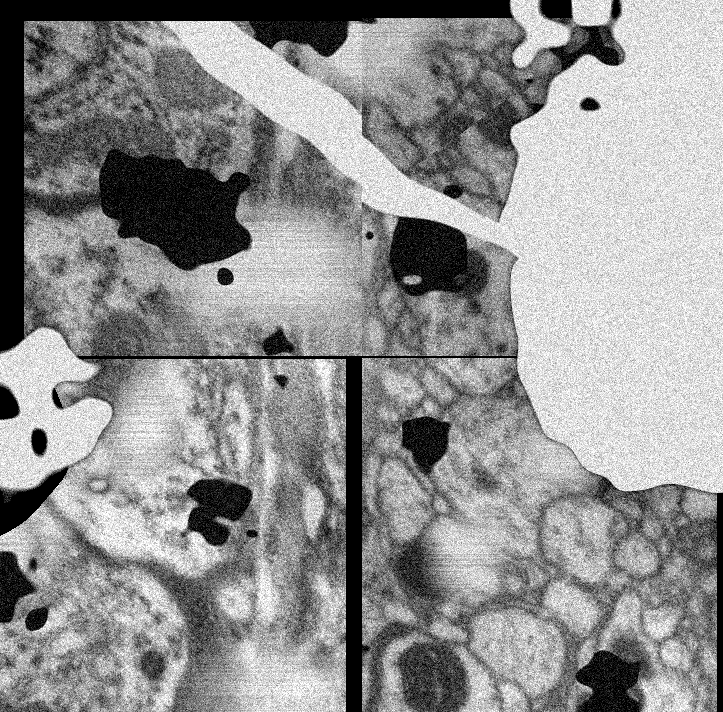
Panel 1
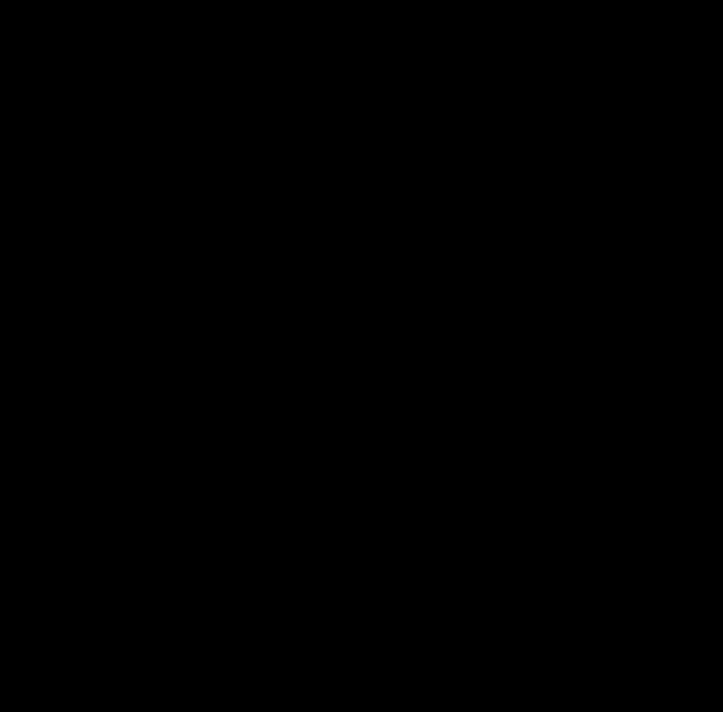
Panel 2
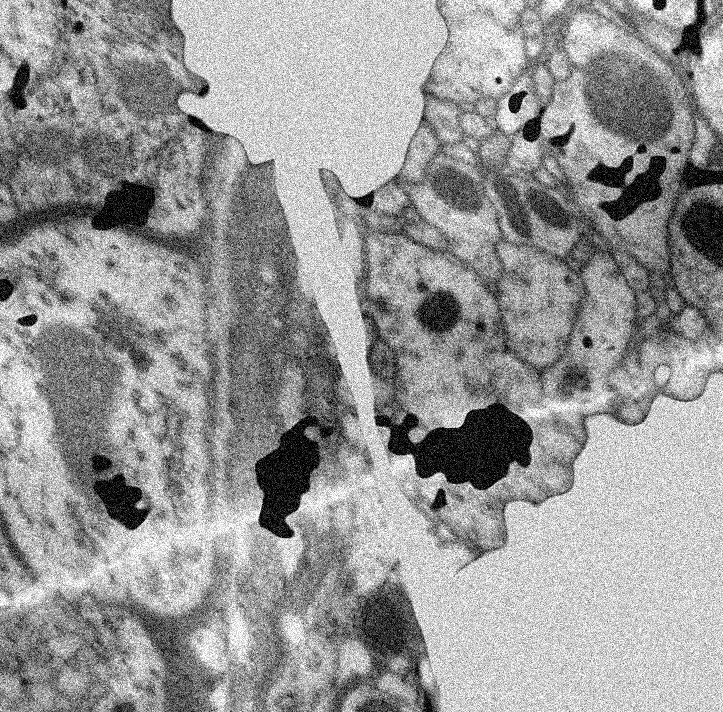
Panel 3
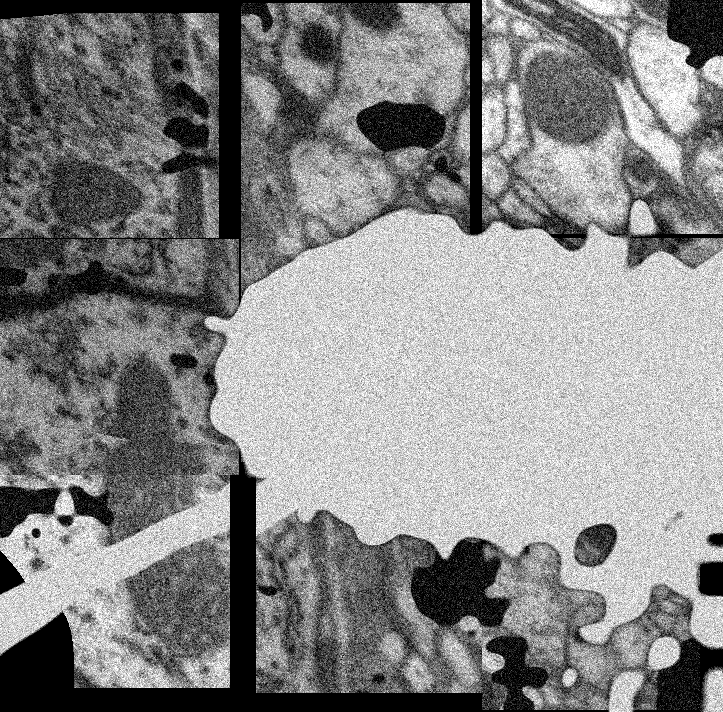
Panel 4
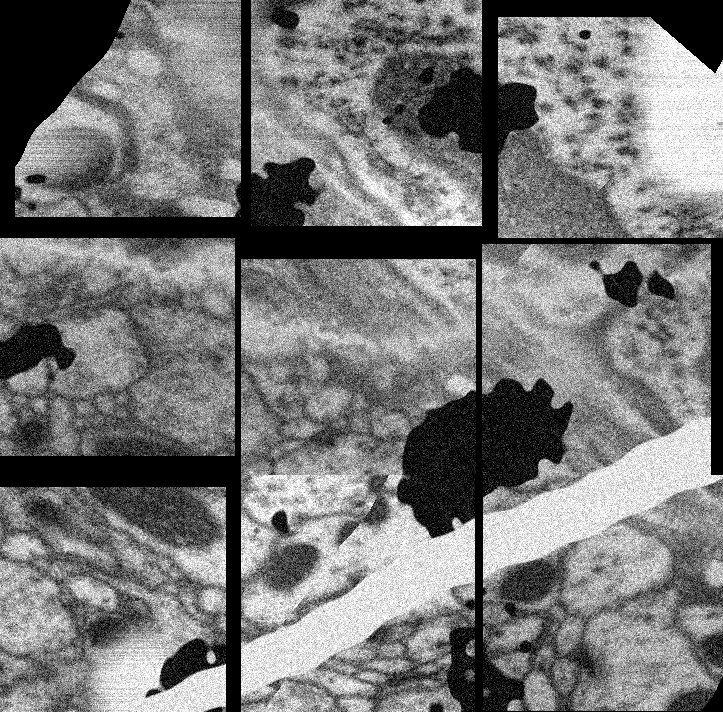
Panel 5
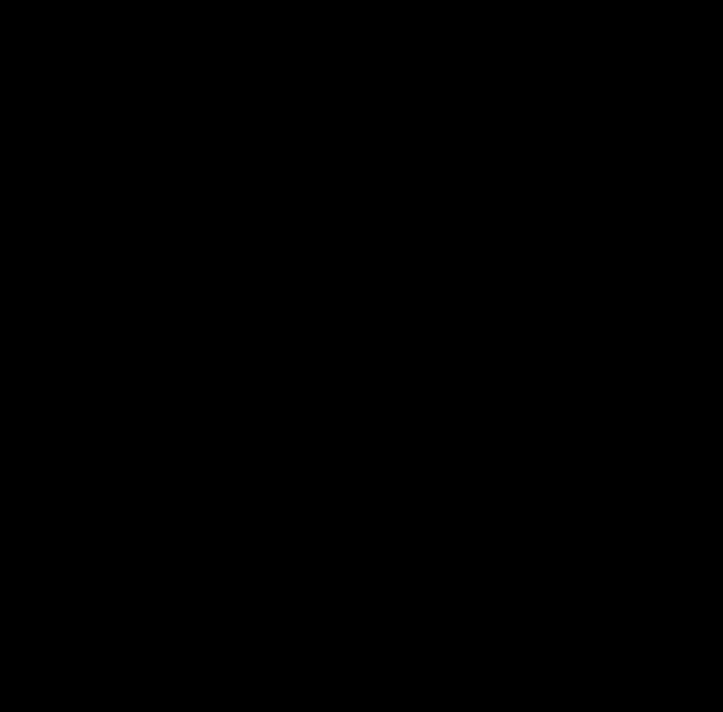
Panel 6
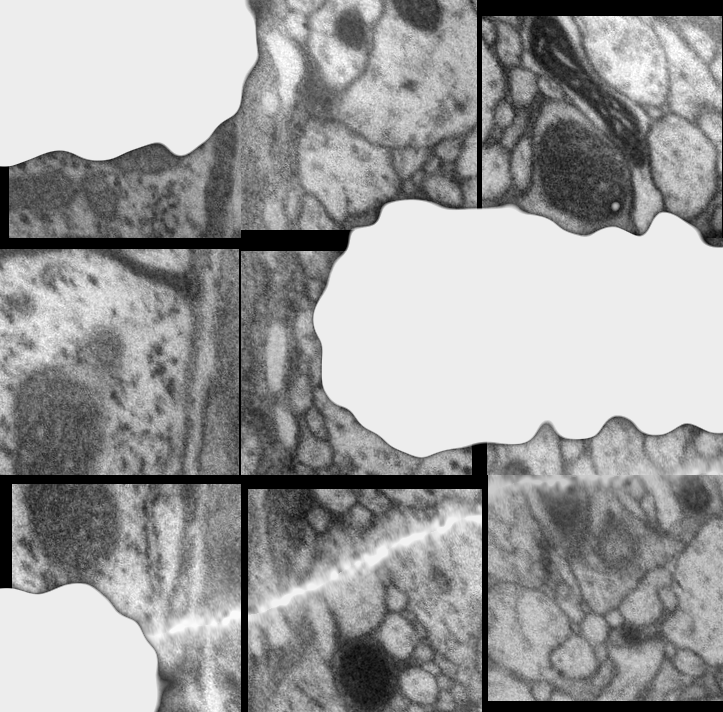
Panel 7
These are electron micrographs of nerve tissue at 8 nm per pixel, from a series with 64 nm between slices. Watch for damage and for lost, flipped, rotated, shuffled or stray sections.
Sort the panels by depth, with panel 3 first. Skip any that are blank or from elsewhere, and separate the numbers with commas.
3, 1, 7, 4, 5

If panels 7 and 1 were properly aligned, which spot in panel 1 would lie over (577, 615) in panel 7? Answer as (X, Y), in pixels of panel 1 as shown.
(636, 517)

